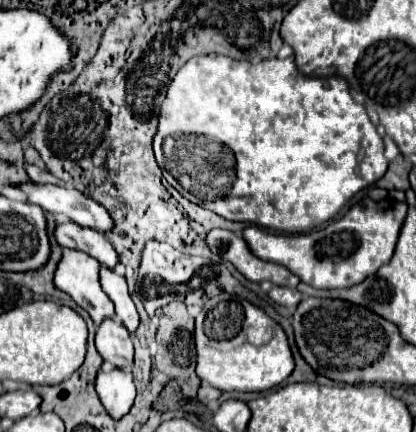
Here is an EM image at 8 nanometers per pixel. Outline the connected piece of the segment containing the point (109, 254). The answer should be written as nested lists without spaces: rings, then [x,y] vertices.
[[[60,223],[56,227],[54,235],[62,247],[72,247],[76,251],[84,251],[108,269],[114,269],[120,263],[114,247],[110,245],[110,241],[100,231],[80,227],[76,223]]]

